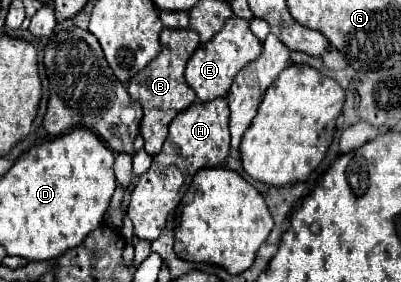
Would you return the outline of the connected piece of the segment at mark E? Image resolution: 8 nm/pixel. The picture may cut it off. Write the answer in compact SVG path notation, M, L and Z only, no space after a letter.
M231 16L223 24L223 28L207 44L203 44L201 50L193 52L193 56L189 58L187 68L185 68L185 80L195 90L199 102L209 102L213 98L225 96L229 92L237 72L245 64L255 60L261 54L261 50L263 50L263 46L257 40L257 36L249 30L249 22L245 18Z

